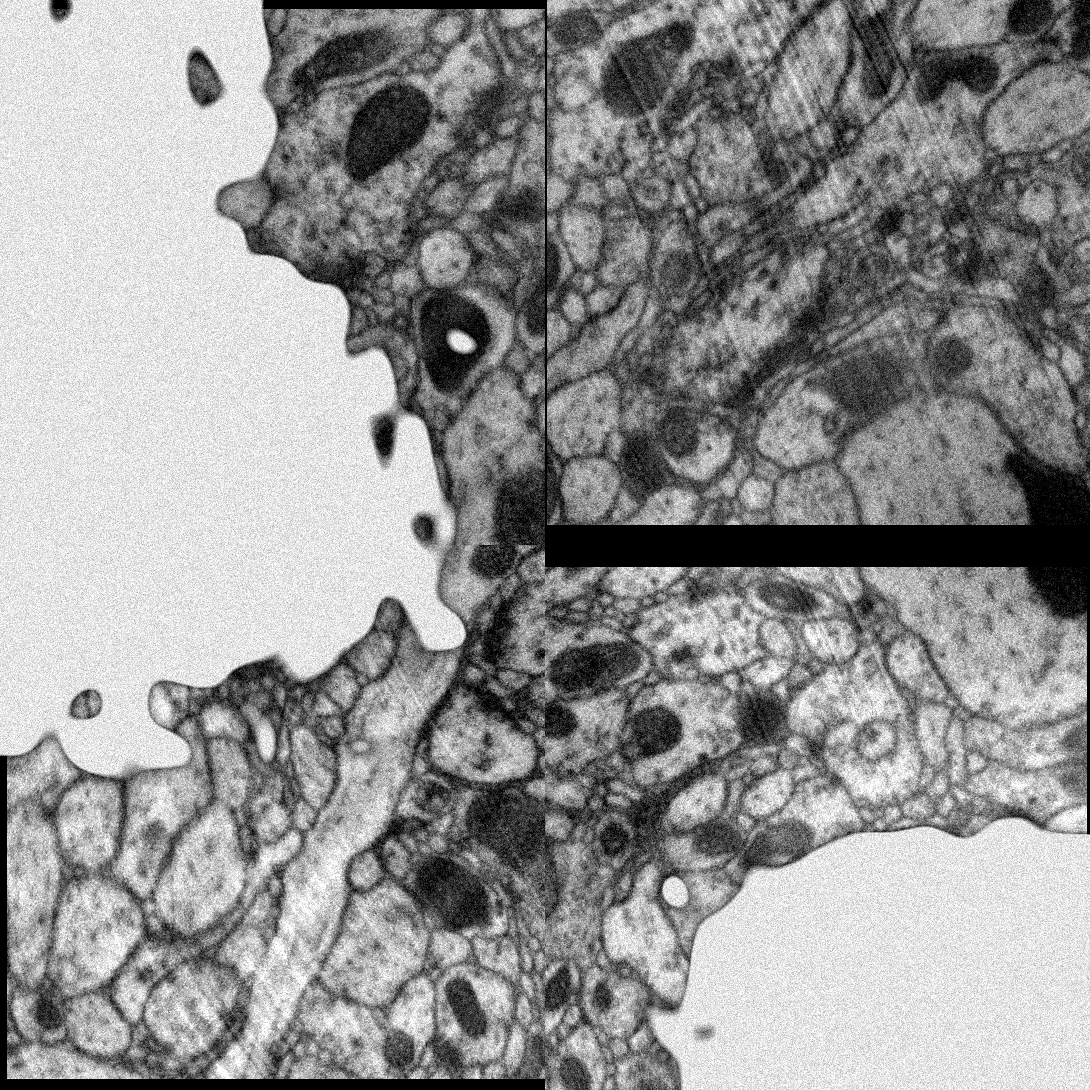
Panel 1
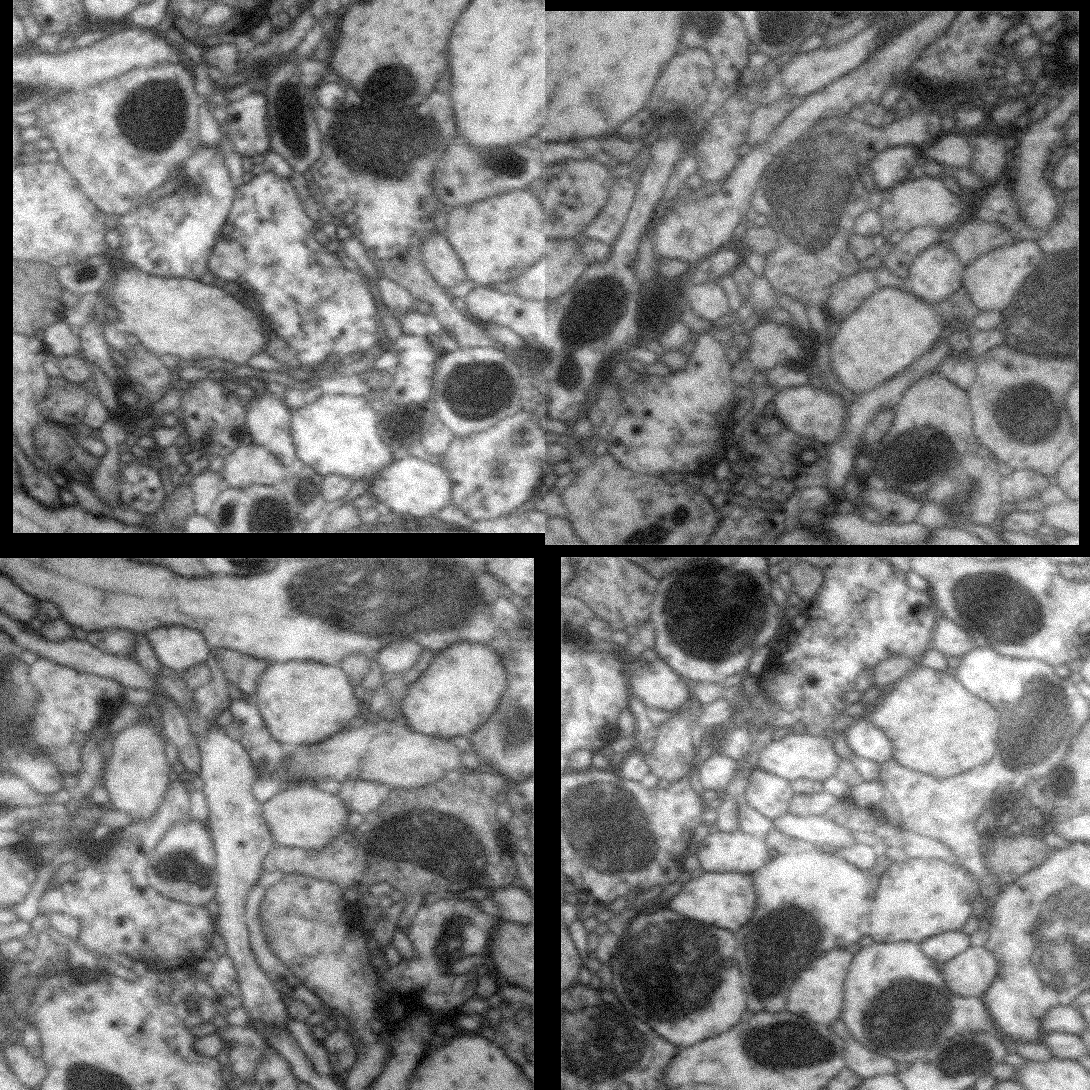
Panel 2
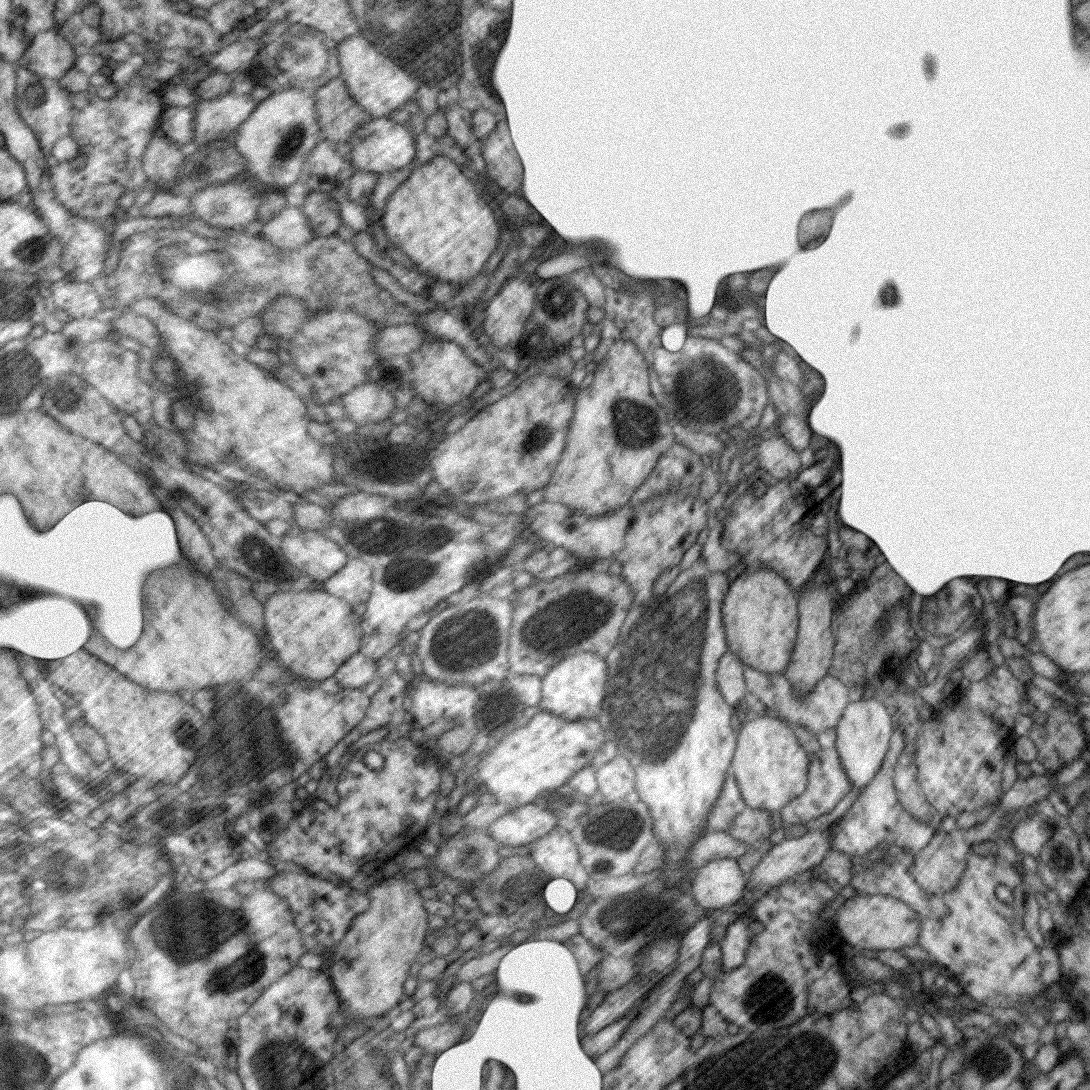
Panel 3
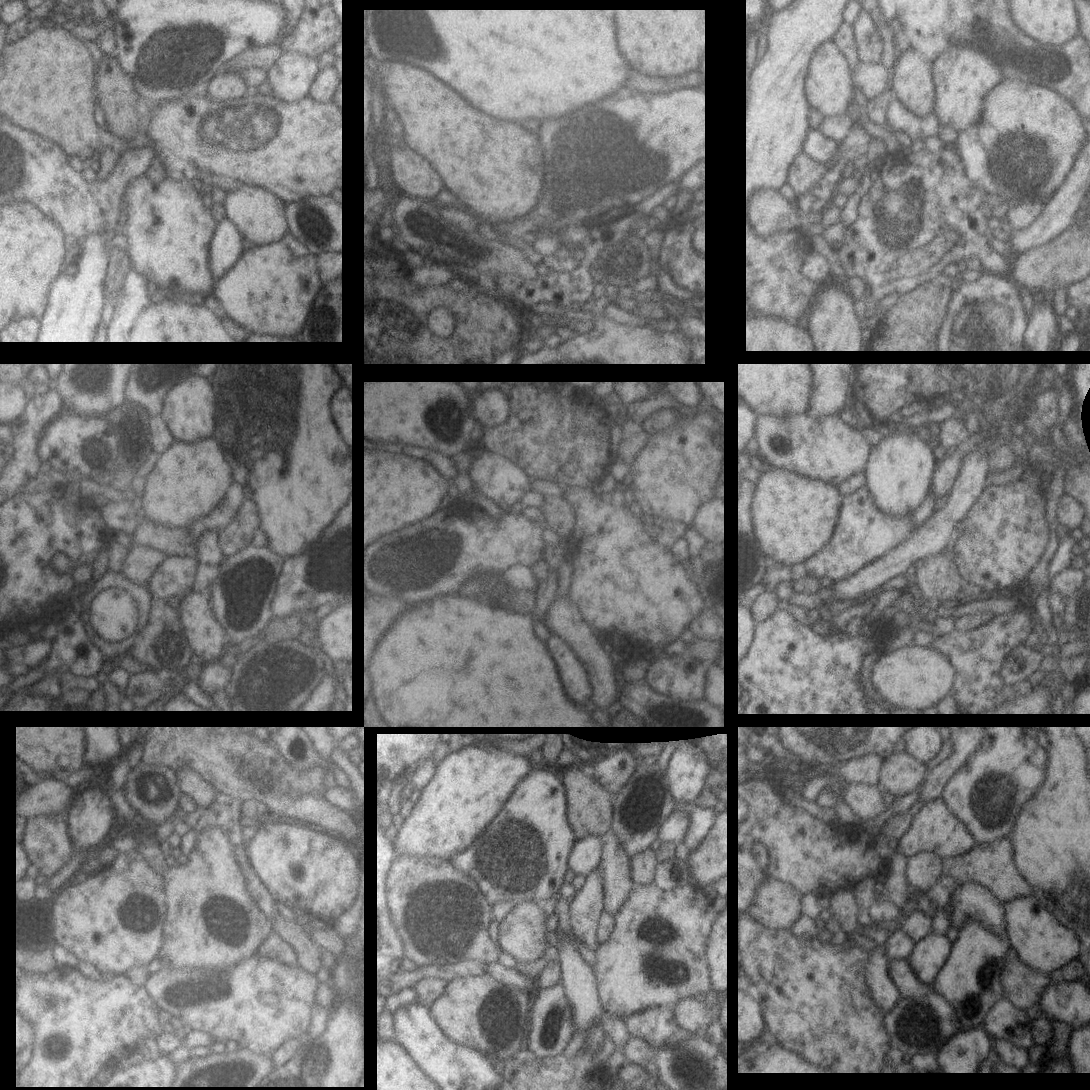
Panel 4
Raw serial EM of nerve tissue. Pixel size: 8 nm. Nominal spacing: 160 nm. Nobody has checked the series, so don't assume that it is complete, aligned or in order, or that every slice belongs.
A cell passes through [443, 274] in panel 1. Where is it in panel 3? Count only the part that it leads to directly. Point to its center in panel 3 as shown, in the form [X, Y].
[718, 884]

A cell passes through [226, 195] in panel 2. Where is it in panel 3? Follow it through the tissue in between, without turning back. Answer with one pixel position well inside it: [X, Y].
[324, 909]

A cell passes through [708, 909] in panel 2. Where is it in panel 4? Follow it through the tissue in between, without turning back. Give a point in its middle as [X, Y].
[963, 75]

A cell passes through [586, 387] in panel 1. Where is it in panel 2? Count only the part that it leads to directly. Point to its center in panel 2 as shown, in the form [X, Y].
[338, 434]

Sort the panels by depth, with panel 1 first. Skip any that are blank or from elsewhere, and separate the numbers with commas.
1, 4, 3, 2

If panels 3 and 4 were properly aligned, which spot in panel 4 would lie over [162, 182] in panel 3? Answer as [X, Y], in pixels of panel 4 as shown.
[894, 1033]

